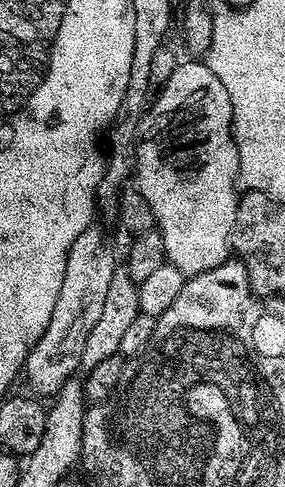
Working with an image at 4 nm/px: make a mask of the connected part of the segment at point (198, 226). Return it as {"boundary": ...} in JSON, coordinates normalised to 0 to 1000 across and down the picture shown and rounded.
{"boundary":[[[684,119],[618,129],[537,214],[600,222],[600,230],[530,226],[505,236],[502,290],[470,298],[467,370],[523,415],[523,431],[537,431],[544,468],[579,501],[582,540],[667,571],[775,546],[818,517],[842,407],[825,394],[839,318],[811,267],[818,218],[775,160],[733,144],[726,129]]]}

